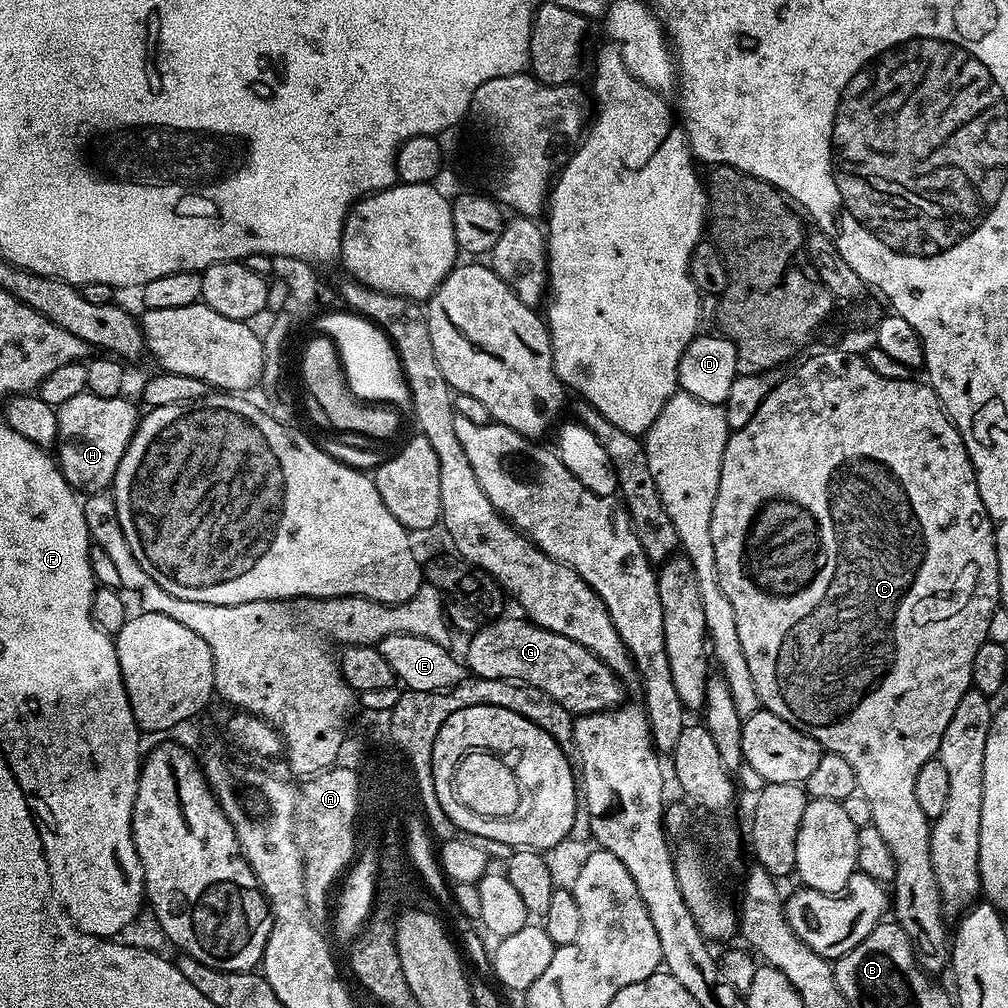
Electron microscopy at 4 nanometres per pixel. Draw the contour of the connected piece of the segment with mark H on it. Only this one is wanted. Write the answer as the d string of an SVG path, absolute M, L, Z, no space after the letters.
M86 390L78 394L78 398L70 398L70 402L55 409L57 426L54 456L61 474L73 489L84 494L103 492L115 478L118 462L122 462L122 454L128 449L138 423L138 411L124 399L123 395L98 398Z

